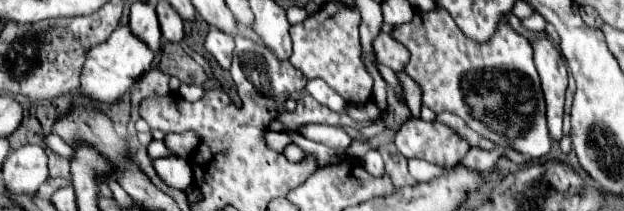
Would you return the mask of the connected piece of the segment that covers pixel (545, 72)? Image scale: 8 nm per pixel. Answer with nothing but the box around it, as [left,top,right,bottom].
[535,39,567,141]

